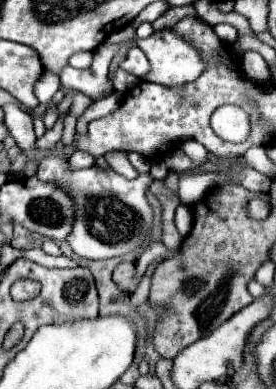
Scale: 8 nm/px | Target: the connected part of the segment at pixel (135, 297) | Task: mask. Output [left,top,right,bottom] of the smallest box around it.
[130,259,161,307]

